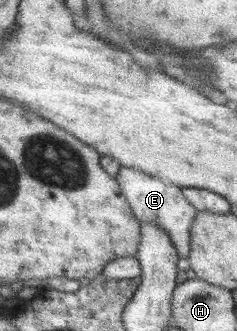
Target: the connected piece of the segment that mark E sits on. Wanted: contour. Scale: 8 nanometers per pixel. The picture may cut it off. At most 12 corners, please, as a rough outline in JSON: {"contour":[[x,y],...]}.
{"contour":[[126,166],[117,178],[138,219],[194,249],[200,210],[183,187]]}

